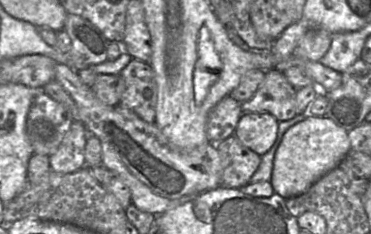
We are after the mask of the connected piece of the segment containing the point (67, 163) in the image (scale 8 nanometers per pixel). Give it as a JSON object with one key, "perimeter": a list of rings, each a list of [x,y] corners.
{"perimeter":[[[73,121],[58,150],[50,156],[50,171],[70,174],[85,167],[88,131],[80,121]]]}

